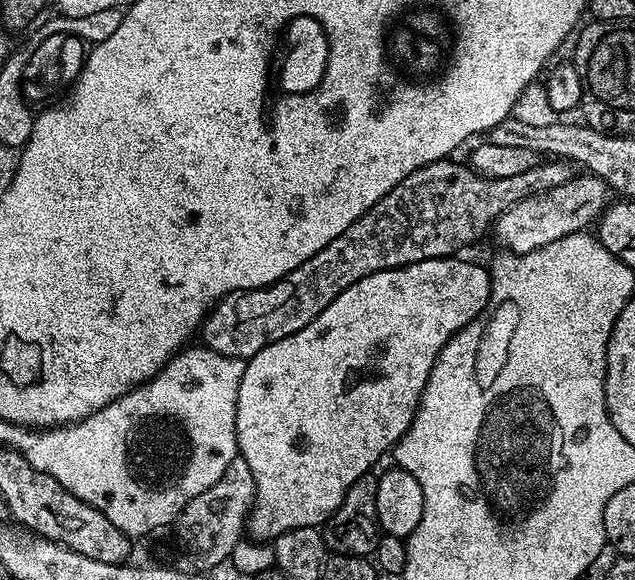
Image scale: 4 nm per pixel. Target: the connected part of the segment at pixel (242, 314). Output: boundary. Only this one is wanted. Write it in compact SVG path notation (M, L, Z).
M440 158L436 162L427 163L414 173L410 173L382 201L374 204L369 211L346 233L334 237L326 249L314 253L310 261L298 265L286 277L282 277L277 283L271 283L268 287L254 287L243 293L227 295L225 299L212 309L208 318L202 324L203 342L217 351L220 355L230 355L234 359L247 361L254 353L258 353L266 345L278 341L282 337L290 337L290 333L298 333L298 329L306 329L338 293L350 289L362 277L379 271L389 271L392 267L404 267L407 263L417 263L423 259L442 259L455 256L463 247L468 247L488 226L495 224L502 213L506 213L518 201L530 197L534 193L542 193L546 189L554 189L565 183L567 179L573 178L574 171L567 162L558 163L537 162L535 167L526 169L514 177L498 177L491 179L471 166L463 167L460 163L451 163L451 158Z

